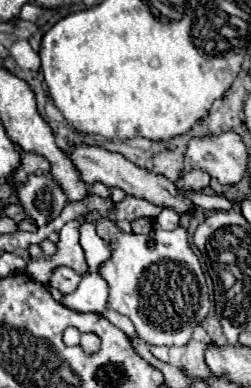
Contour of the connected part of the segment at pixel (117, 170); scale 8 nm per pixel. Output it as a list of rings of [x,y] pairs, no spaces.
[[[70,144],[68,150],[64,150],[68,160],[72,160],[72,164],[76,164],[76,170],[80,172],[82,180],[86,184],[94,184],[94,182],[102,182],[106,186],[118,186],[122,188],[126,194],[130,196],[138,196],[138,198],[146,198],[156,206],[170,206],[178,212],[186,212],[192,210],[194,204],[188,204],[182,194],[176,190],[176,184],[170,182],[168,178],[160,176],[160,174],[152,174],[146,170],[140,170],[136,164],[132,164],[130,160],[126,160],[122,154],[116,152],[108,152],[106,148],[100,146],[88,146],[88,144]]]

